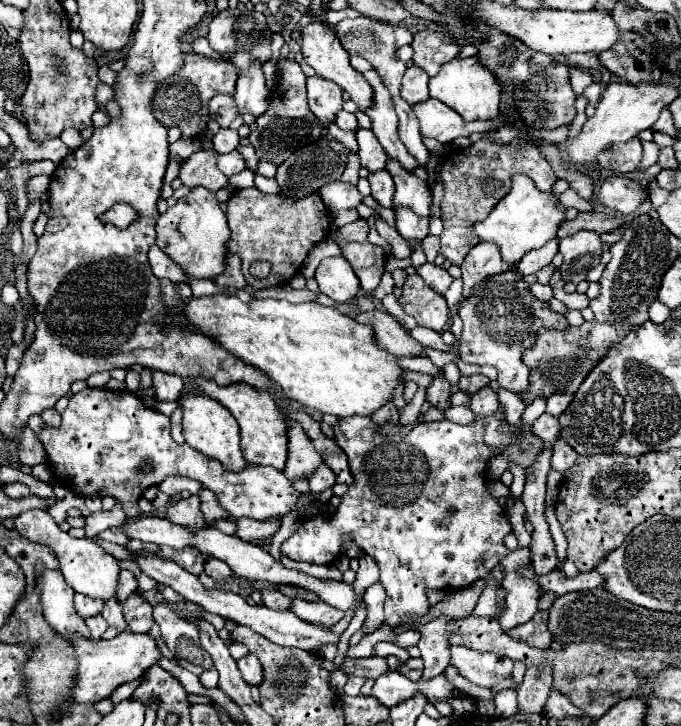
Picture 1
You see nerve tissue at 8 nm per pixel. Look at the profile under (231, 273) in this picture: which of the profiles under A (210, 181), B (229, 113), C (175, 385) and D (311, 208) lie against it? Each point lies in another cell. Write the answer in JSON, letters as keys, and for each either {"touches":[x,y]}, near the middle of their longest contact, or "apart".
{"A":"apart","B":"apart","C":"apart","D":{"touches":[240,265]}}

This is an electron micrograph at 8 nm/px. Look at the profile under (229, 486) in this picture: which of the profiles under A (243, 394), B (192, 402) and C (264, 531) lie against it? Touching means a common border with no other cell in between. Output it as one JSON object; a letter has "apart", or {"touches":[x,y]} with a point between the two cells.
{"A":{"touches":[267,465]},"B":{"touches":[215,459]},"C":{"touches":[252,518]}}

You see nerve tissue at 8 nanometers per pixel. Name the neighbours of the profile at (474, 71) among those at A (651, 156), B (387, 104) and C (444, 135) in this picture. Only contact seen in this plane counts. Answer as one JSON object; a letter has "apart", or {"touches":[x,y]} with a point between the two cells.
{"A":"apart","B":"apart","C":{"touches":[459,113]}}

